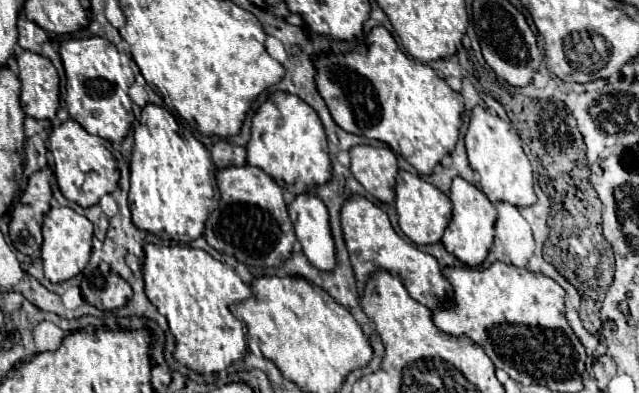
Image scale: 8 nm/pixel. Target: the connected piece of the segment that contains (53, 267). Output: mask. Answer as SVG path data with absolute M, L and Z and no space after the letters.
M53 207L43 219L41 259L45 267L45 277L51 283L61 283L81 273L91 257L91 239L93 239L93 223L85 215L79 215L69 207Z

